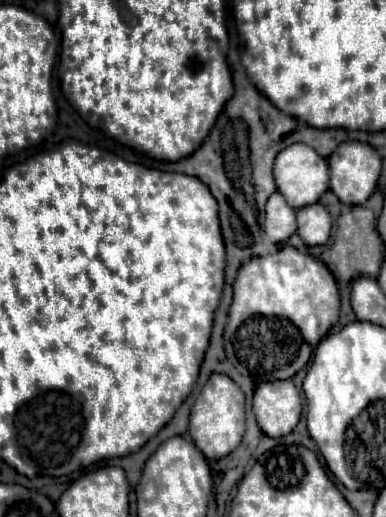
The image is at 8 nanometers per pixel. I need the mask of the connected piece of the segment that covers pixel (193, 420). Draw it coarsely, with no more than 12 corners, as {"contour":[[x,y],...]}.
{"contour":[[212,374],[190,410],[188,436],[208,460],[244,436],[244,392]]}

